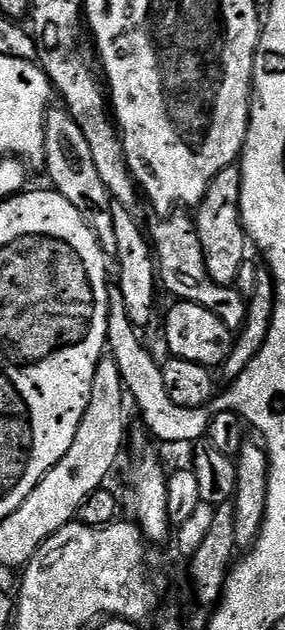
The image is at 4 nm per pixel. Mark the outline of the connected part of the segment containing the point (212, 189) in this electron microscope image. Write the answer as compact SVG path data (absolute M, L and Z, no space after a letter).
M229 165L207 187L207 195L195 209L195 224L199 243L203 247L203 259L207 263L207 275L220 285L236 286L239 267L247 260L245 245L247 234L241 222L241 171L237 165Z

